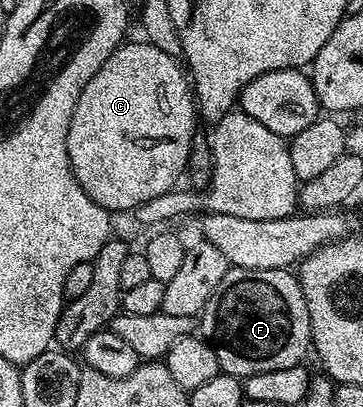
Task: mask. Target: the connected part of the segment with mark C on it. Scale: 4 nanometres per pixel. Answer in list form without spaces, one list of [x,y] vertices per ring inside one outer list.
[[[123,41],[117,50],[104,60],[100,72],[84,84],[72,124],[68,124],[68,160],[80,188],[88,192],[96,204],[105,210],[134,212],[153,197],[162,196],[179,185],[178,177],[186,174],[190,165],[190,150],[196,139],[196,99],[192,83],[177,57],[162,52],[152,43]]]

